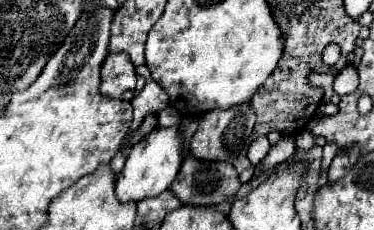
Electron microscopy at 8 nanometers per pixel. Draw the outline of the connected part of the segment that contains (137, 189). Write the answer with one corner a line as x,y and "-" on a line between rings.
155,127
149,135
145,135
137,145
133,145
123,171
117,177
115,193
119,201
141,201
145,197
155,197
169,189
173,179
179,173
183,163
183,135
177,127

